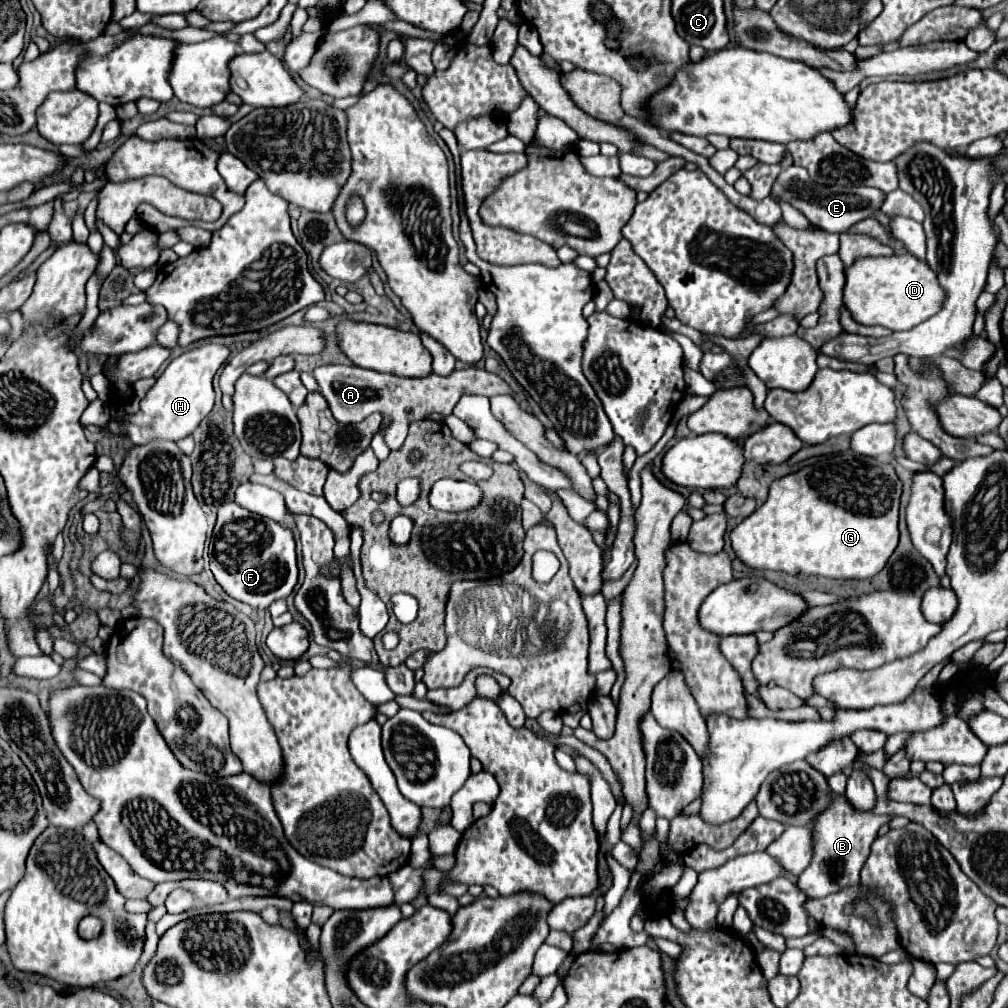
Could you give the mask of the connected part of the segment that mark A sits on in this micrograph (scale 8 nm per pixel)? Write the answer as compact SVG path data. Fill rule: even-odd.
M328 364L328 366L318 366L314 370L314 378L320 386L320 394L330 404L330 410L332 410L336 420L360 422L362 414L366 414L366 418L368 418L372 412L380 412L382 416L388 416L390 422L380 426L380 434L384 436L384 442L390 450L398 450L404 444L406 426L410 424L410 420L420 420L420 418L426 418L428 414L434 414L434 412L440 412L444 416L450 414L444 422L452 430L452 436L460 442L470 444L476 440L474 430L466 422L462 422L460 418L456 418L452 414L452 408L458 402L458 398L464 394L482 394L488 398L494 394L512 394L512 388L500 376L496 376L484 368L478 368L478 366L460 368L448 376L440 376L440 374L430 372L424 378L402 378L396 374L362 370L358 366Z

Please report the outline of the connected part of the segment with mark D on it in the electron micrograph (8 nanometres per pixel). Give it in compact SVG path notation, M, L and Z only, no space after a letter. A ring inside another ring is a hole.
M892 254L886 258L862 258L846 268L844 304L854 320L872 326L880 324L890 330L910 330L922 324L942 308L946 300L944 288L938 284L936 272L912 254Z

